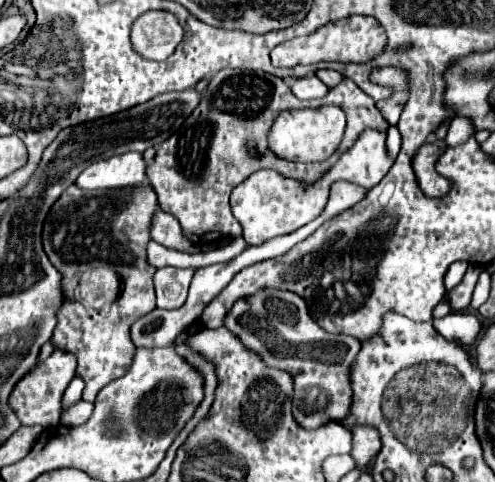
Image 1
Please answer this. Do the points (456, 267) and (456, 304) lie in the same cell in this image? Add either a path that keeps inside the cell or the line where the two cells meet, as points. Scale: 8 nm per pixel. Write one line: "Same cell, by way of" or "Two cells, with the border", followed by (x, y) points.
Two cells, with the border (448, 291), (451, 291), (461, 283), (469, 263)

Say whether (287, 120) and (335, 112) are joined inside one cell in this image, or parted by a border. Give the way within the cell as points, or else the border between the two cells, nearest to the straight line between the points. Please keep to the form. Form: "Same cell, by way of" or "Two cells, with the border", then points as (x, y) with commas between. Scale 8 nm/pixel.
Same cell, by way of (290, 126), (321, 129)

